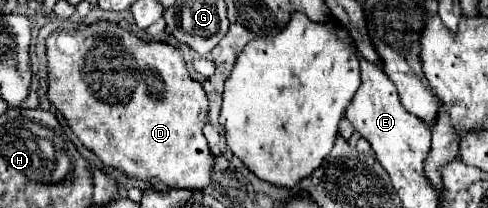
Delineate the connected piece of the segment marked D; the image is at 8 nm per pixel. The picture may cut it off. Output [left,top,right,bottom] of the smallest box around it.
[45,21,213,189]

